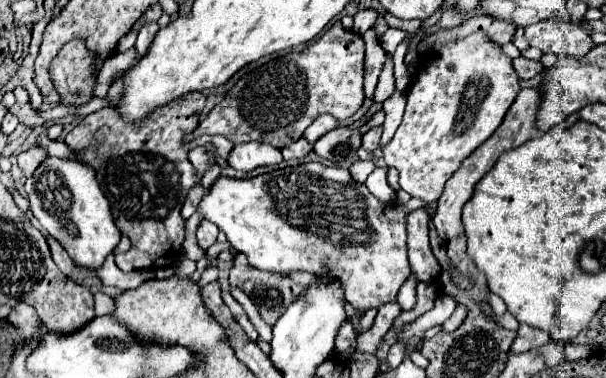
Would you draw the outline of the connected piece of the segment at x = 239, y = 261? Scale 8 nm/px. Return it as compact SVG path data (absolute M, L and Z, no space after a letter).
M240 253L234 255L230 283L242 287L250 297L254 297L254 303L268 325L274 325L284 309L304 293L304 287L296 285L288 275L258 271L250 267L246 257Z

